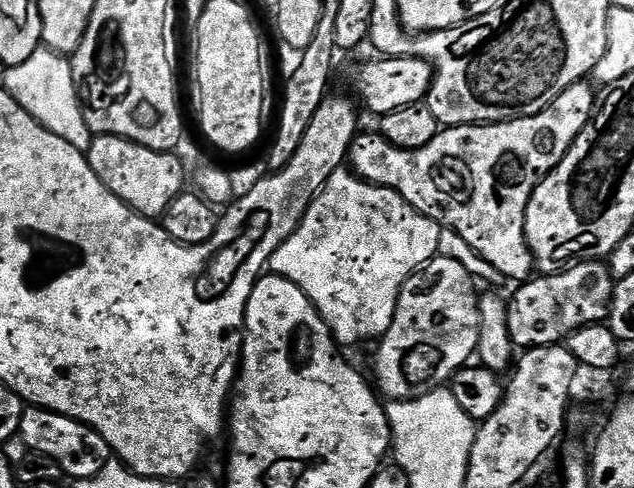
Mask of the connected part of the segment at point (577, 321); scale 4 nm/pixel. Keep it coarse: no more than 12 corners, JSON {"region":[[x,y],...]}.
{"region":[[579,262],[518,285],[514,347],[556,346],[604,323],[615,279]]}

